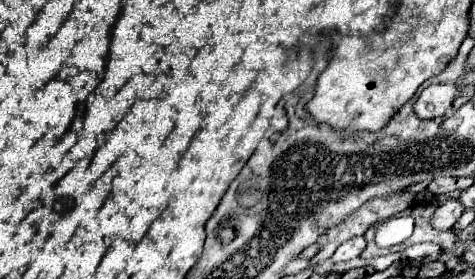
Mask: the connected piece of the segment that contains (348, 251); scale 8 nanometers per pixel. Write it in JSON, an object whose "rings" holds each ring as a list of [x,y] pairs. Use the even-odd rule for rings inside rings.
{"rings":[[[356,236],[356,238],[350,238],[350,240],[346,240],[344,244],[340,244],[338,248],[336,248],[336,252],[332,254],[332,262],[346,262],[346,260],[352,260],[352,258],[358,258],[360,256],[360,252],[364,250],[364,246],[366,246],[366,242],[364,242],[364,238],[362,236]]]}

